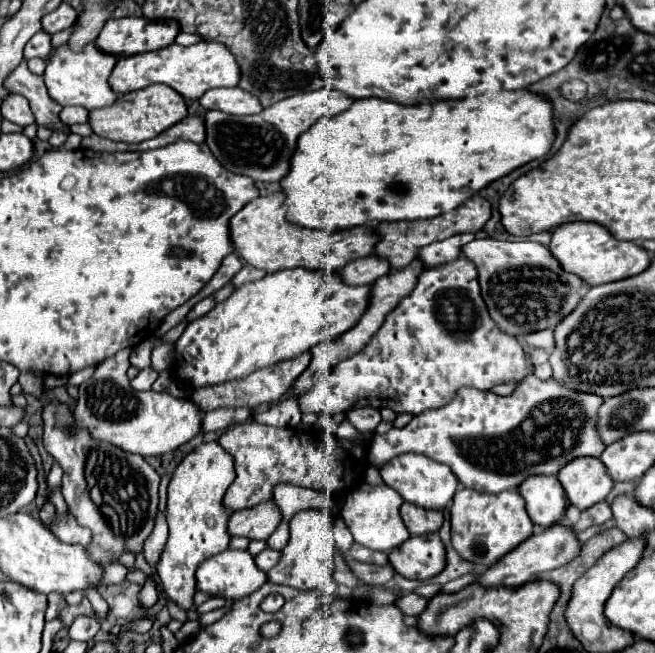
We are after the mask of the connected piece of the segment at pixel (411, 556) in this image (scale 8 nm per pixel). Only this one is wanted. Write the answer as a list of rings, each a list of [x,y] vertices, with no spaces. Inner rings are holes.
[[[438,534],[412,536],[388,554],[392,568],[408,580],[428,580],[446,566],[446,550]]]

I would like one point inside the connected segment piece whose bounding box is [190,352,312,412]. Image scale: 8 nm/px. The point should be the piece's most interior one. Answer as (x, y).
(267, 386)

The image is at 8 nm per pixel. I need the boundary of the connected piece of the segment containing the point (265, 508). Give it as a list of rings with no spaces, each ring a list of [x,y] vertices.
[[[262,504],[262,508],[250,508],[250,512],[236,512],[228,520],[230,536],[246,536],[250,540],[268,540],[278,528],[282,514],[276,504]]]

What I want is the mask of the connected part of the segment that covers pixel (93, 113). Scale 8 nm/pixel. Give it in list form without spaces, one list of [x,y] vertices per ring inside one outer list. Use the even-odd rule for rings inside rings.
[[[154,84],[142,90],[120,94],[112,106],[90,110],[88,124],[94,134],[114,140],[114,142],[144,142],[144,140],[158,136],[160,132],[174,126],[186,116],[188,116],[186,98],[180,96],[176,90],[168,88],[166,84]]]

